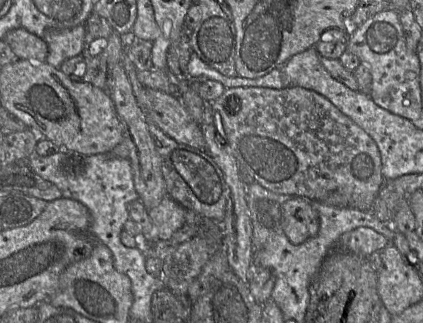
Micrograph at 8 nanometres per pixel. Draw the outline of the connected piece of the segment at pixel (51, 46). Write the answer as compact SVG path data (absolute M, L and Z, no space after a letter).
M84 24L69 29L48 30L43 37L48 47L46 62L59 68L65 60L81 55L84 37Z

